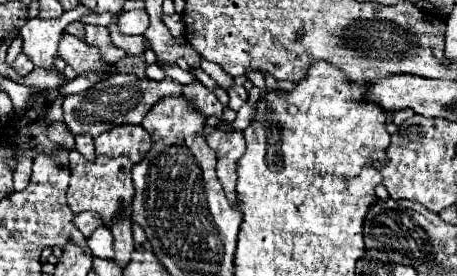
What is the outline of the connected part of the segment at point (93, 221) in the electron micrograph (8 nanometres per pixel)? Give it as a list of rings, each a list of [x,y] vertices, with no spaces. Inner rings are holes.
[[[79,212],[79,214],[75,214],[73,224],[81,230],[81,234],[83,234],[85,238],[91,236],[91,232],[101,226],[101,224],[99,224],[99,216],[95,216],[93,212]]]

